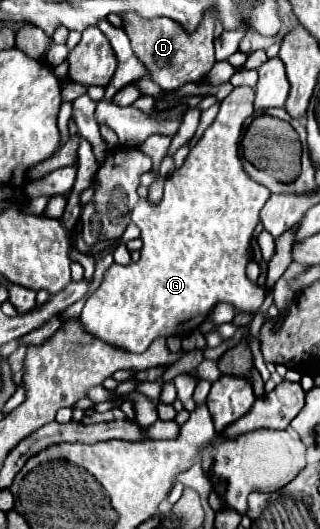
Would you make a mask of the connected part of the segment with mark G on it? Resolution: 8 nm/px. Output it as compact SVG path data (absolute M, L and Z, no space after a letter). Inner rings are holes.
M249 85L235 87L229 97L221 101L219 113L201 141L191 149L185 165L173 171L165 179L165 195L159 205L151 205L141 199L131 213L133 223L141 229L141 259L127 267L111 265L105 273L101 287L87 299L81 311L81 325L93 337L111 343L117 349L129 353L143 353L153 339L187 335L195 331L217 303L231 303L237 311L257 311L265 299L263 287L251 283L245 275L245 267L251 259L249 243L257 227L259 211L271 197L271 191L255 183L243 169L239 159L239 141L245 121L253 115L255 89Z

